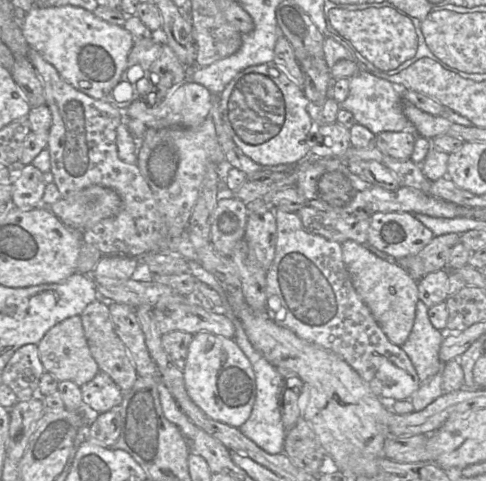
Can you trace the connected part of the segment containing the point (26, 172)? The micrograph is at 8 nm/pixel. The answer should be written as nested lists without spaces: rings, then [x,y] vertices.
[[[32,164],[11,169],[12,207],[19,209],[41,205],[45,187],[50,181],[50,173],[42,173]]]

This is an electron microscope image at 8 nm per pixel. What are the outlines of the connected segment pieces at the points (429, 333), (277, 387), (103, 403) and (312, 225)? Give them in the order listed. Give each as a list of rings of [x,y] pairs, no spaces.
[[[418,301],[413,327],[407,340],[400,346],[411,360],[421,382],[416,393],[410,398],[414,411],[423,410],[444,393],[440,375],[443,363],[439,360],[439,349],[443,338],[444,331],[435,329],[428,318],[428,307],[423,302]]]
[[[227,307],[227,314],[225,315],[234,325],[235,333],[233,339],[250,361],[256,383],[256,399],[252,412],[247,421],[238,429],[243,435],[268,454],[280,454],[283,452],[284,438],[287,430],[283,425],[279,410],[279,395],[282,391],[282,376],[279,371],[253,347],[241,320],[237,317],[231,307]]]
[[[99,372],[91,381],[80,387],[84,407],[99,413],[117,407],[123,392],[105,373]]]
[[[305,205],[296,213],[304,229],[309,233],[340,244],[346,240],[352,240],[361,245],[367,244],[370,215],[363,210],[351,214],[334,213]]]

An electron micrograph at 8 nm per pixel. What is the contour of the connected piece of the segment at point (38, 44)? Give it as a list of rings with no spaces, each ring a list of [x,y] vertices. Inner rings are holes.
[[[71,5],[33,7],[26,12],[21,28],[29,47],[50,63],[64,81],[97,100],[105,101],[109,92],[114,92],[113,90],[126,68],[128,55],[134,45],[132,35],[123,27],[107,23],[97,18],[91,11]]]

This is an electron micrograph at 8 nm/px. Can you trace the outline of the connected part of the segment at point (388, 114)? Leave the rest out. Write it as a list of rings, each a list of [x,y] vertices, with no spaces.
[[[360,71],[348,79],[349,94],[340,107],[351,112],[357,124],[366,127],[375,135],[388,131],[415,133],[414,126],[402,110],[403,90],[392,82],[365,71]]]

